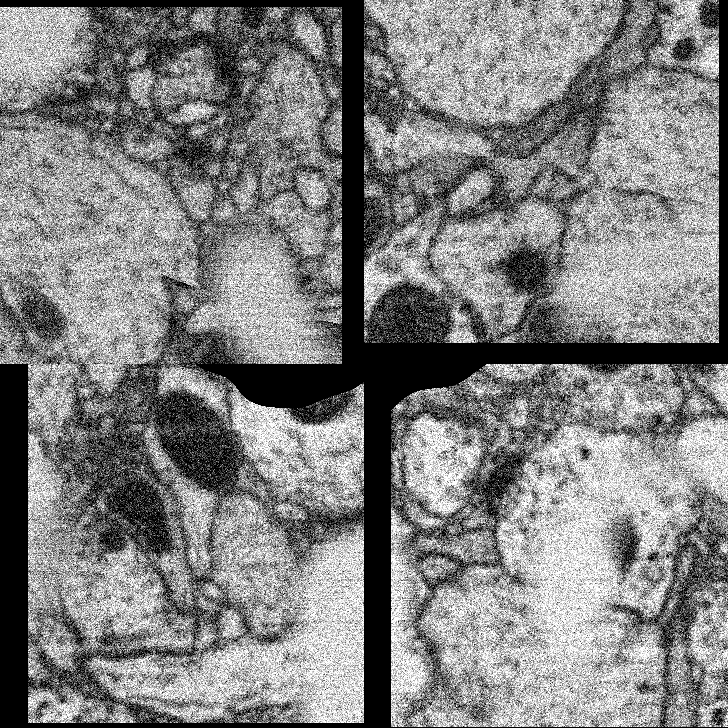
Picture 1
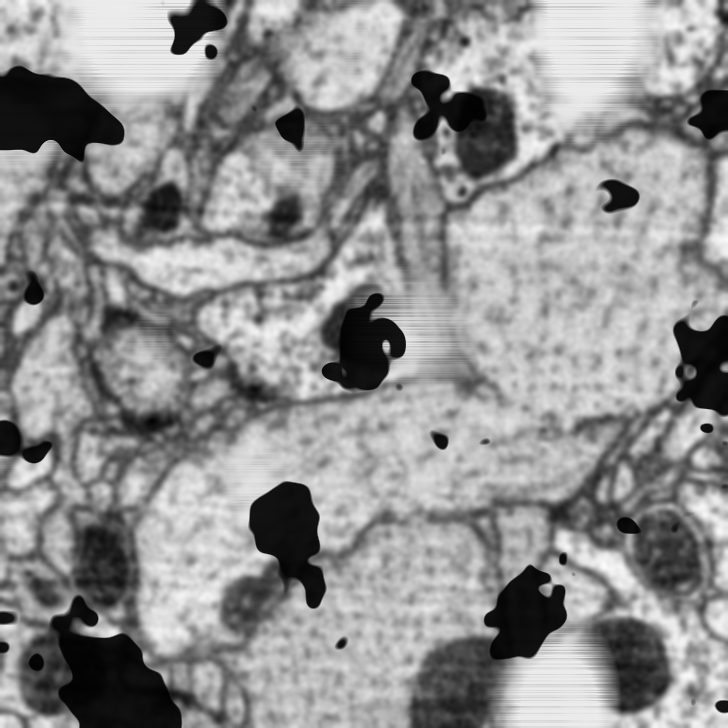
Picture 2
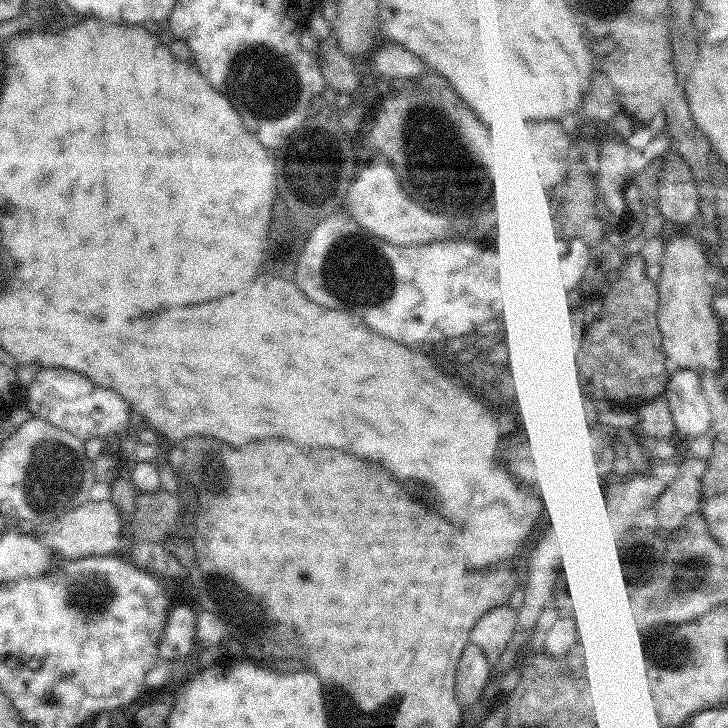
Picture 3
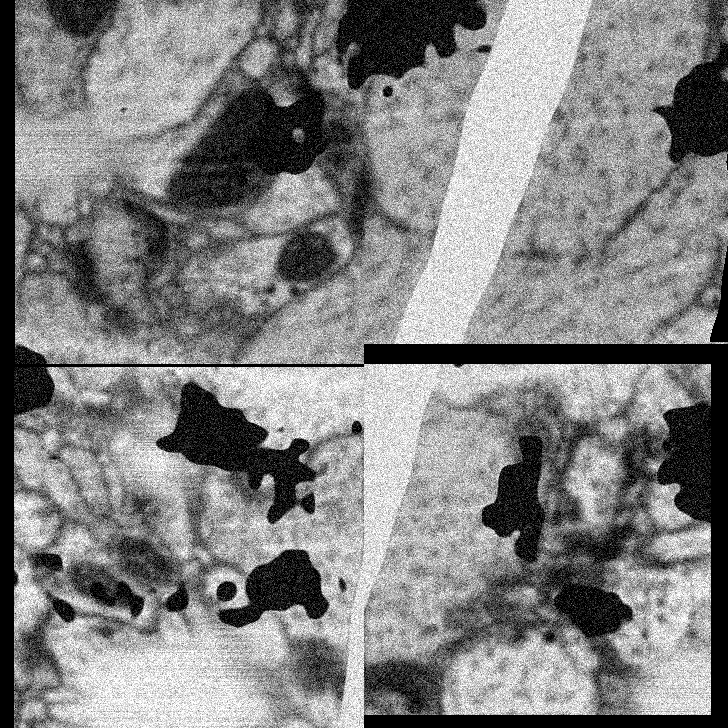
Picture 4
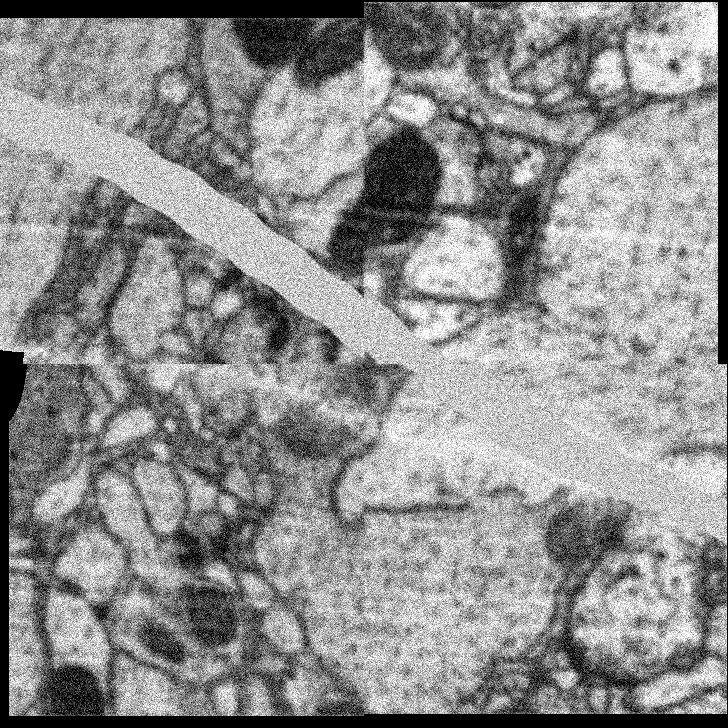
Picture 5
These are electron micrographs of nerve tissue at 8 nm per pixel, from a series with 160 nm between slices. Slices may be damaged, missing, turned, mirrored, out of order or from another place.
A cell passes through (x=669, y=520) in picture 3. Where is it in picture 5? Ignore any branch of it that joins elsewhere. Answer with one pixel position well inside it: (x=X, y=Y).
(x=164, y=498)

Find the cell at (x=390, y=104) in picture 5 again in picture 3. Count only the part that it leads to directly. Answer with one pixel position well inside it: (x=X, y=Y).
(x=391, y=61)

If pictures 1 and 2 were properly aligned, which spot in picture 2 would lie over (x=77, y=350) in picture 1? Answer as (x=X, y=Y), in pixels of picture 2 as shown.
(x=210, y=658)

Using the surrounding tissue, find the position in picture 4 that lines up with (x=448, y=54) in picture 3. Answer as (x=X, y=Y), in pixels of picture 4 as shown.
(x=225, y=53)

